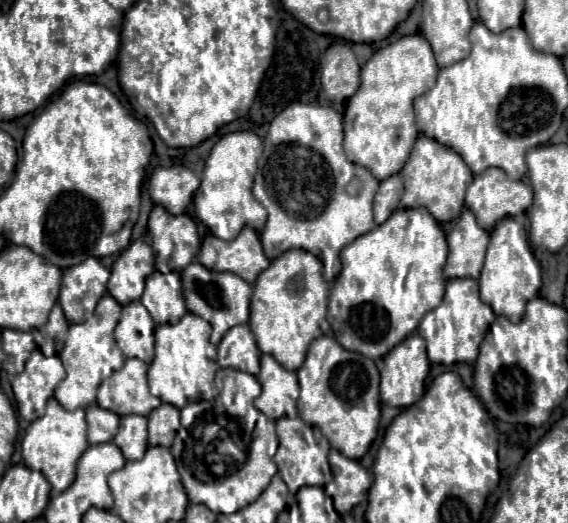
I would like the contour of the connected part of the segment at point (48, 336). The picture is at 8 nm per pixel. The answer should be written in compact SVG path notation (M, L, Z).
M56 304L50 312L50 318L46 322L46 326L40 330L44 340L46 340L46 346L42 346L42 350L46 354L58 354L66 342L66 332L68 332L68 322L64 318L64 312L62 308Z

